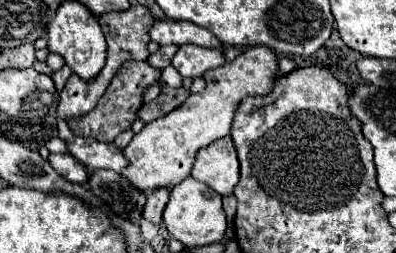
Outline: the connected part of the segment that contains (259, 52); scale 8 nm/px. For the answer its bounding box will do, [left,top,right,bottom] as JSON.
[121,47,277,191]

